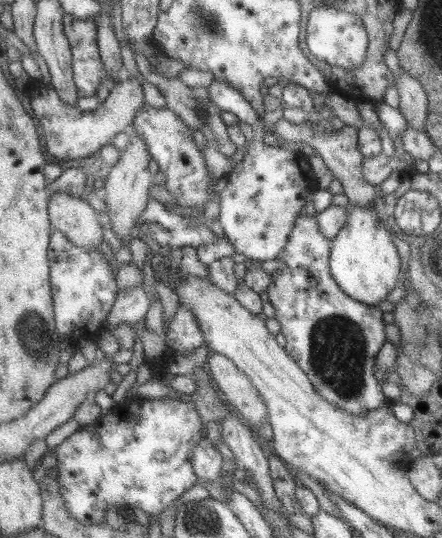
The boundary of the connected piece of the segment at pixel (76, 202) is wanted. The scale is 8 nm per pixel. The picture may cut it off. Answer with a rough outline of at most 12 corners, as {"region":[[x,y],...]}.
{"region":[[54,193],[53,229],[80,249],[103,239],[97,211],[83,198]]}

